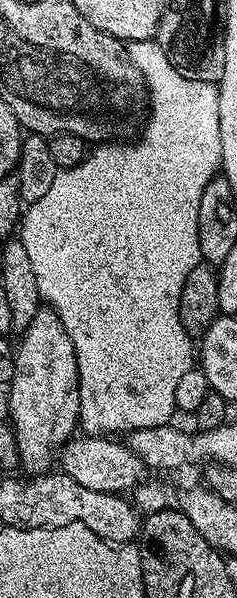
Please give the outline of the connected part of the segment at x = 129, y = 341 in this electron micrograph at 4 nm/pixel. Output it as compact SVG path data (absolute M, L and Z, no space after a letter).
M156 39L151 40L131 40L128 41L129 57L131 62L135 62L135 66L139 66L139 74L143 74L145 86L147 89L147 117L149 116L149 125L145 128L145 137L138 144L125 144L129 142L105 142L88 153L85 159L80 164L76 164L74 168L66 168L58 171L55 182L51 182L51 186L47 190L47 194L43 194L43 198L39 198L39 202L28 205L27 211L24 213L23 219L19 225L19 239L23 242L23 246L27 246L27 255L31 257L31 267L35 269L35 278L39 282L39 290L41 291L42 301L48 307L53 309L55 314L59 314L59 318L63 322L63 326L67 330L67 334L71 334L71 346L75 346L75 358L79 366L79 402L81 403L81 418L79 428L82 433L97 436L97 437L112 437L113 432L122 432L128 434L135 430L143 430L144 428L154 428L155 426L163 426L170 423L177 412L175 406L175 386L179 386L179 378L183 378L183 374L187 374L189 368L195 364L195 344L187 334L187 330L183 326L183 322L179 318L179 298L183 294L183 282L187 278L187 274L191 274L191 270L195 270L197 264L202 263L201 251L199 250L199 238L197 237L197 219L199 218L199 198L203 198L203 189L207 187L207 182L211 182L213 177L218 175L221 167L221 135L219 134L219 94L217 93L217 84L208 84L207 82L199 82L187 78L183 74L179 74L179 70L175 70L175 66L171 62L171 58L167 58L167 54L163 50L163 46L157 43Z

